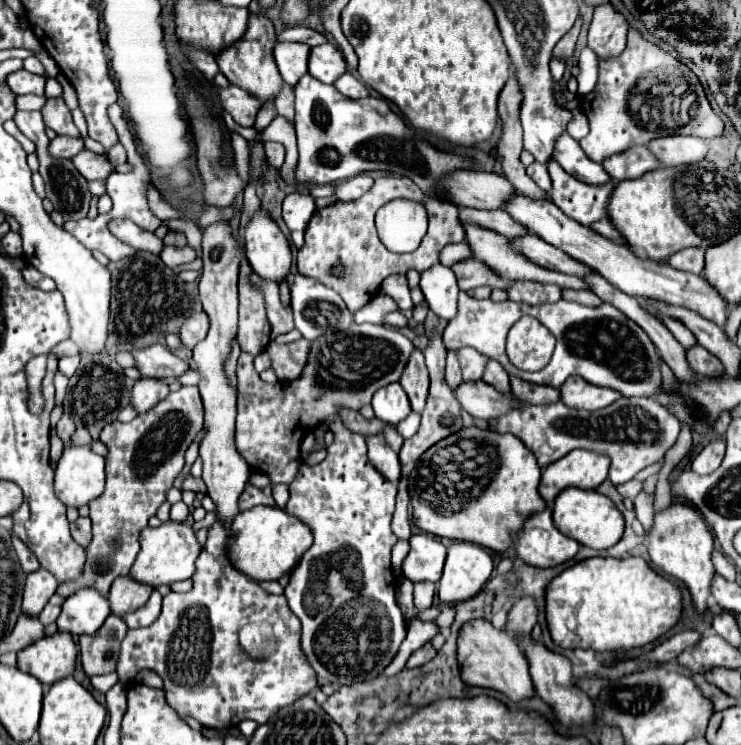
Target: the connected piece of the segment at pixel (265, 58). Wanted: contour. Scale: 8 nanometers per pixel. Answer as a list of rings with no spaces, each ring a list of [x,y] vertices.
[[[261,11],[259,13],[249,13],[245,35],[239,41],[235,41],[235,43],[227,45],[225,49],[221,49],[219,53],[215,53],[215,59],[217,59],[217,65],[219,65],[221,73],[229,79],[231,85],[247,89],[251,95],[255,95],[263,103],[267,103],[269,99],[279,95],[281,83],[283,83],[283,79],[277,71],[275,59],[273,59],[275,43],[277,43],[277,35],[275,35],[273,23]]]

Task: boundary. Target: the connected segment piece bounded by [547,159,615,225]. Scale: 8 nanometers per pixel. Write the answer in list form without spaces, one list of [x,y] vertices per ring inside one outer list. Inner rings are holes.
[[[555,159],[547,163],[547,169],[553,181],[551,199],[567,217],[573,217],[581,225],[591,225],[605,215],[607,199],[615,187],[613,181],[607,185],[587,185],[563,171]]]

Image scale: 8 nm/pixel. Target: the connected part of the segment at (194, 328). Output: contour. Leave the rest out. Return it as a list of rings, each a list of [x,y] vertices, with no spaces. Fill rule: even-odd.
[[[201,311],[201,313],[191,315],[183,323],[183,327],[179,331],[179,337],[181,337],[181,341],[187,349],[193,349],[203,337],[207,337],[207,331],[209,331],[209,317],[207,317],[205,311]]]

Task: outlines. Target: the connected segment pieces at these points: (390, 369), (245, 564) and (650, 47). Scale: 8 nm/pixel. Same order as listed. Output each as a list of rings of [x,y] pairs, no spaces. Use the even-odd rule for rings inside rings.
[[[353,323],[351,329],[343,333],[329,333],[327,337],[319,337],[319,341],[313,341],[307,367],[303,375],[295,381],[277,381],[275,385],[263,383],[257,377],[254,367],[254,357],[242,352],[237,361],[237,449],[243,455],[243,459],[255,469],[271,477],[273,483],[289,483],[293,481],[297,467],[301,465],[299,455],[299,443],[305,437],[305,433],[313,431],[325,417],[337,413],[337,405],[345,405],[349,409],[361,409],[363,405],[371,403],[371,397],[377,389],[399,381],[409,355],[411,355],[413,343],[401,335],[395,329],[389,329],[385,325],[373,325]]]
[[[255,507],[233,519],[227,541],[227,557],[239,573],[253,581],[267,581],[291,573],[307,547],[311,547],[311,529],[307,529],[307,525],[279,507]]]
[[[635,27],[629,29],[627,47],[621,55],[599,59],[597,85],[589,95],[579,99],[579,107],[591,123],[589,135],[579,143],[585,155],[595,163],[601,163],[613,153],[623,153],[629,147],[647,145],[651,139],[663,135],[681,133],[711,139],[721,135],[725,129],[721,117],[711,109],[697,75],[683,61],[673,59],[655,43],[643,39]],[[675,99],[687,99],[687,121],[681,119],[679,107],[673,107]]]

